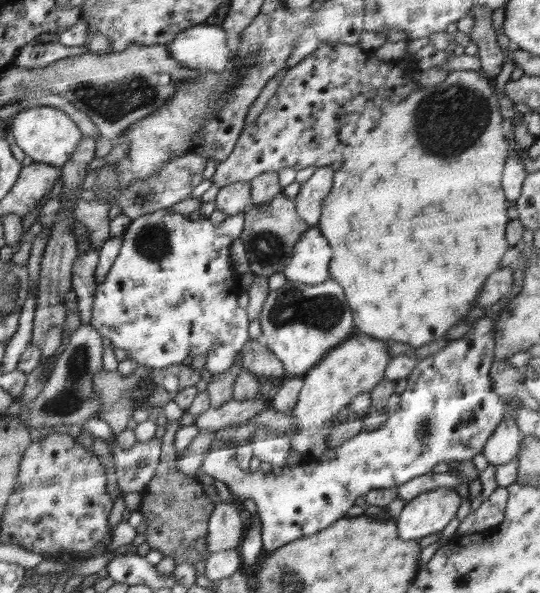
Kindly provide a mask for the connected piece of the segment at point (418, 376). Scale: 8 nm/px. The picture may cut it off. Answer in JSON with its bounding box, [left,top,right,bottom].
[201,314,508,552]

